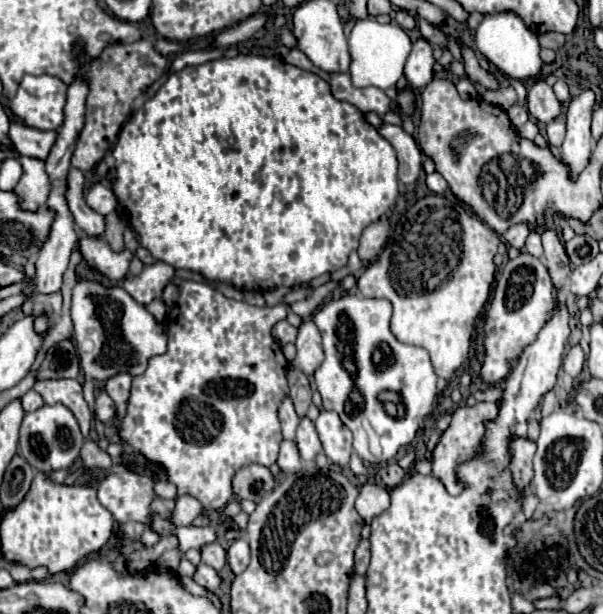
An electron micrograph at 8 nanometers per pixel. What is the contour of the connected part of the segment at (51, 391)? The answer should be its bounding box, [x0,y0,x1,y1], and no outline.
[34,380,92,436]

